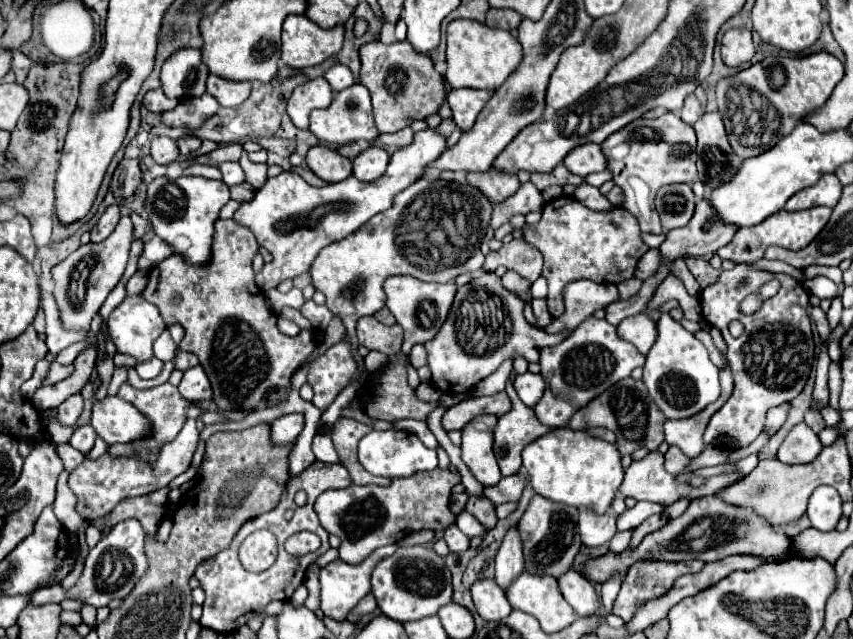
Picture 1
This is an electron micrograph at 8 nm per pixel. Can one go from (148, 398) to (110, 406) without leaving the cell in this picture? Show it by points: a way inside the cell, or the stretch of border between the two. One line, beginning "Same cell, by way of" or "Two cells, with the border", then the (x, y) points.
Two cells, with the border (110, 446), (142, 439), (150, 433), (151, 428), (151, 422), (148, 422), (148, 419), (136, 407), (133, 407), (131, 403), (117, 396)

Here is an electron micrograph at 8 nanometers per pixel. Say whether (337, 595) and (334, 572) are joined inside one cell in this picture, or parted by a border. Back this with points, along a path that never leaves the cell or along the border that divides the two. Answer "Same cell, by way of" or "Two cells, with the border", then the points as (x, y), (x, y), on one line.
Same cell, by way of (335, 584)

